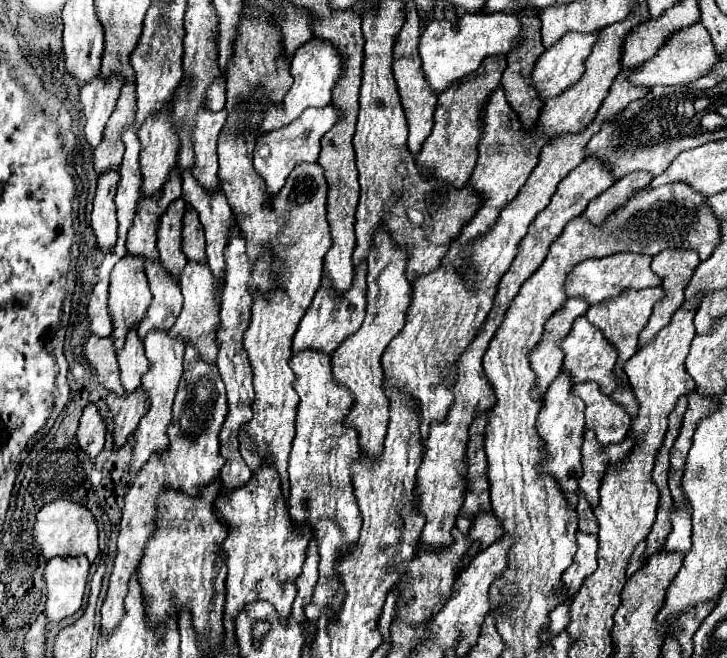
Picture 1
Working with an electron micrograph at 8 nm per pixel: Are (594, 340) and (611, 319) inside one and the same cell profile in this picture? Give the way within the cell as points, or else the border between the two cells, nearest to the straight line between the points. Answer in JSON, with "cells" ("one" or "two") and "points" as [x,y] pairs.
{"cells":"two","points":[[585,315],[591,324],[594,324],[603,332],[607,340],[615,346],[618,352],[614,371],[622,380],[622,386],[611,395]]}

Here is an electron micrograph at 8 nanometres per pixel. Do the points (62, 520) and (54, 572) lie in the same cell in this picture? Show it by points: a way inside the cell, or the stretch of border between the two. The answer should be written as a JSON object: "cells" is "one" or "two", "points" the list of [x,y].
{"cells":"two","points":[[46,561],[57,558],[71,559],[76,558],[77,556],[86,556],[86,559],[88,559],[88,561],[91,563]]}

